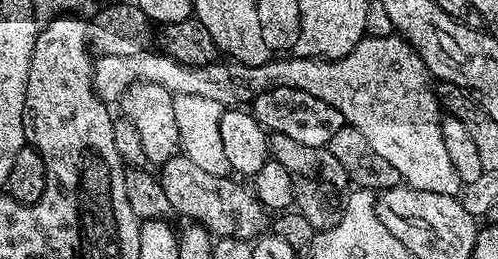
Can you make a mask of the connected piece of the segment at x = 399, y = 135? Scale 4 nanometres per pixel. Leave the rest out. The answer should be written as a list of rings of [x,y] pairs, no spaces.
[[[400,36],[388,38],[362,38],[361,43],[343,58],[272,58],[270,62],[248,66],[245,62],[217,60],[208,66],[188,66],[171,58],[164,52],[155,53],[148,50],[129,56],[100,56],[94,61],[93,90],[106,104],[118,103],[123,92],[135,82],[149,82],[167,88],[174,96],[211,96],[211,100],[219,100],[226,108],[237,108],[242,104],[252,104],[263,92],[271,92],[275,88],[299,88],[299,92],[308,92],[319,100],[327,100],[331,108],[335,108],[345,117],[348,125],[359,128],[363,136],[379,156],[384,156],[396,170],[406,186],[414,186],[423,192],[439,192],[456,195],[459,190],[457,169],[451,160],[451,152],[447,152],[447,144],[441,135],[443,107],[439,101],[438,91],[431,81],[429,69],[424,60],[413,51],[412,46]]]

